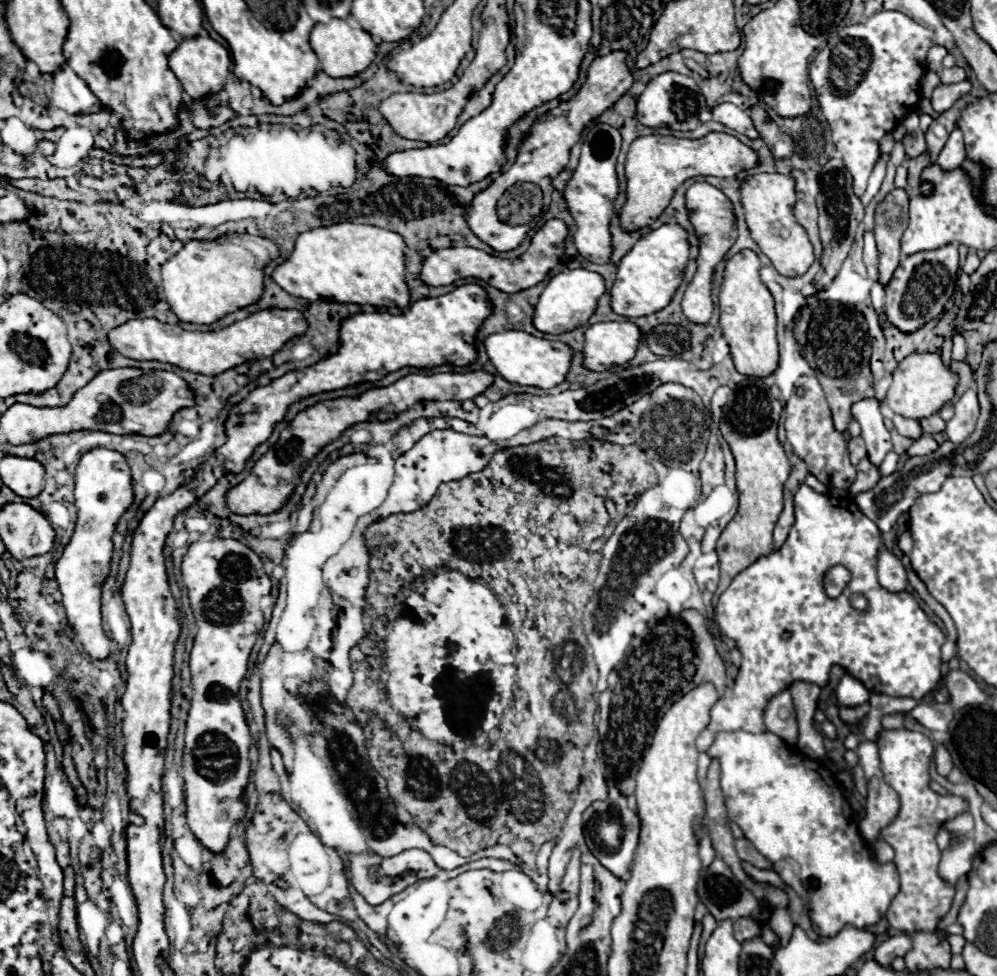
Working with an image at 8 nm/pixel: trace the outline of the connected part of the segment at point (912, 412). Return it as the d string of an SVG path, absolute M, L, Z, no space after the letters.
M916 352L906 356L902 362L898 362L898 368L892 374L892 384L886 394L886 404L892 412L906 416L906 418L926 418L934 412L940 412L944 404L948 404L958 386L958 374L952 372L948 366L944 366L940 354L936 352Z

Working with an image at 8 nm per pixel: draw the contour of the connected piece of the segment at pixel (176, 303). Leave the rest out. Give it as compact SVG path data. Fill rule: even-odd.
M230 234L208 242L190 240L162 266L162 288L170 308L182 322L212 324L262 298L264 268L278 256L280 250L274 242L250 234Z

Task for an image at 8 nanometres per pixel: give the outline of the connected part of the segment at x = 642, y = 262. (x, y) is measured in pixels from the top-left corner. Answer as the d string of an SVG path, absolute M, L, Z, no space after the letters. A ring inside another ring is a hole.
M664 224L648 234L642 234L642 238L620 262L618 278L610 290L612 310L626 318L640 318L666 308L684 278L688 254L688 232L680 224Z

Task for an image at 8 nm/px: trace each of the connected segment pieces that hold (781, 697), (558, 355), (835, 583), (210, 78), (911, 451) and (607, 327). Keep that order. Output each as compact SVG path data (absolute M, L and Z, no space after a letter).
M790 690L776 694L764 712L766 728L780 736L788 744L796 744L798 738L798 724L796 724L796 710L792 704Z
M516 330L492 334L484 340L484 346L486 346L490 362L502 374L502 378L506 378L512 384L536 386L544 390L554 388L566 380L566 374L572 362L572 354L574 354L572 348L564 342L552 342L546 338L536 338L528 332L516 332Z
M842 566L832 568L832 570L826 574L826 578L824 578L826 594L828 594L830 598L838 598L848 582L850 582L850 572L848 572L848 570L844 570Z
M196 36L192 40L182 40L182 44L168 56L168 62L170 62L172 72L182 82L186 94L192 100L202 100L210 94L220 92L224 88L224 82L232 64L230 52L222 44L218 44L212 38L202 38L202 36Z
M920 436L910 448L908 448L908 456L926 456L930 452L934 452L938 448L938 442L932 436Z
M600 322L586 330L584 366L596 372L622 366L636 356L642 330L626 322Z

